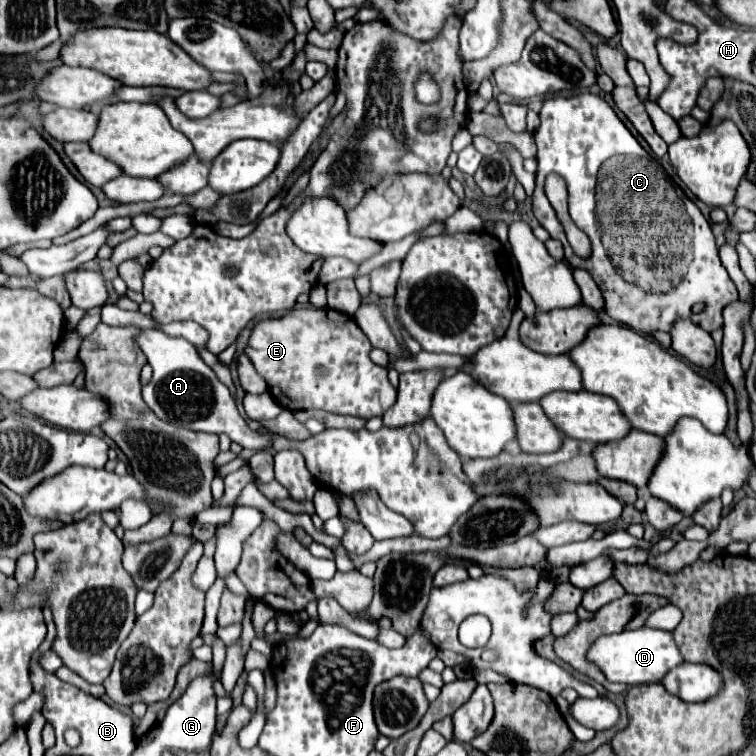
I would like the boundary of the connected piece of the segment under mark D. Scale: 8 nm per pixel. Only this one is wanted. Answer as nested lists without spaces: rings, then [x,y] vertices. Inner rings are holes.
[[[642,627],[634,631],[622,631],[616,635],[598,637],[588,649],[588,661],[594,663],[610,683],[642,685],[642,683],[660,681],[660,677],[664,677],[668,669],[680,665],[682,657],[668,631]]]

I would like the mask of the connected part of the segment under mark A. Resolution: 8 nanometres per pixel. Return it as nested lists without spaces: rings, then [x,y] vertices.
[[[142,329],[136,335],[136,345],[144,351],[148,363],[154,369],[150,383],[142,387],[142,397],[146,405],[156,413],[156,417],[184,429],[188,429],[190,423],[192,431],[202,431],[212,435],[226,433],[234,443],[254,451],[272,447],[274,433],[260,435],[258,431],[248,427],[244,417],[238,413],[234,397],[230,395],[228,387],[200,359],[192,343],[188,343],[182,337],[168,337],[164,333],[156,333],[154,329]]]

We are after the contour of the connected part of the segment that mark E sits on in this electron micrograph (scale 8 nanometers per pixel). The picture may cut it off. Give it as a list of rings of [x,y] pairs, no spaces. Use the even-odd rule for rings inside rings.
[[[300,307],[290,309],[284,317],[262,319],[254,323],[244,353],[250,357],[254,369],[264,377],[270,395],[280,407],[290,411],[322,409],[328,413],[346,413],[368,421],[372,417],[384,415],[384,411],[388,411],[396,401],[396,389],[388,381],[388,371],[374,365],[368,357],[372,349],[372,343],[350,315],[344,315],[330,307]]]

